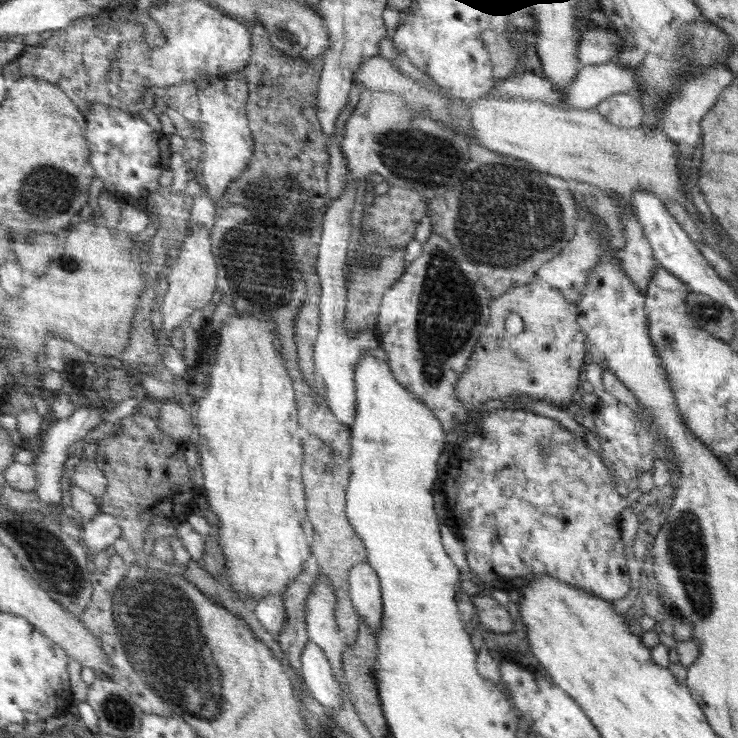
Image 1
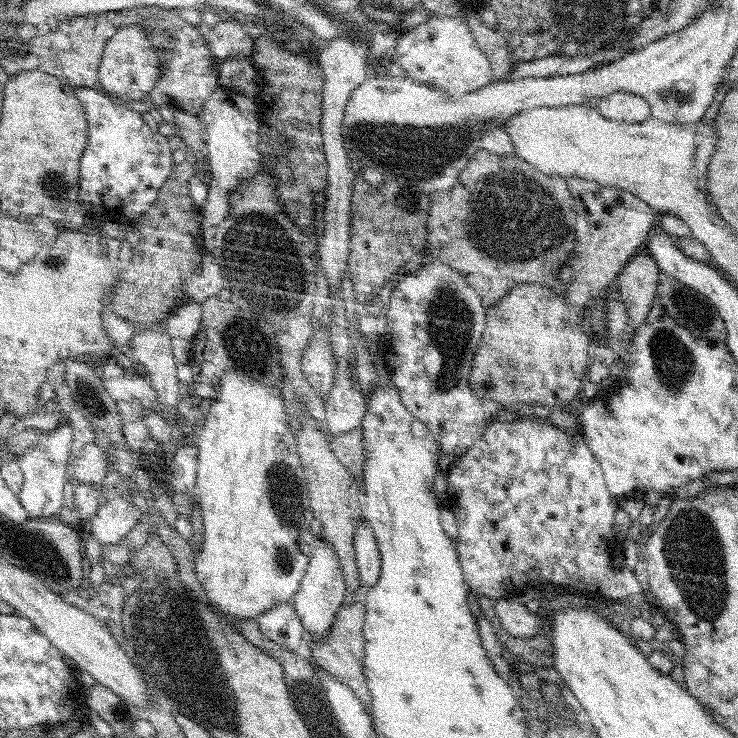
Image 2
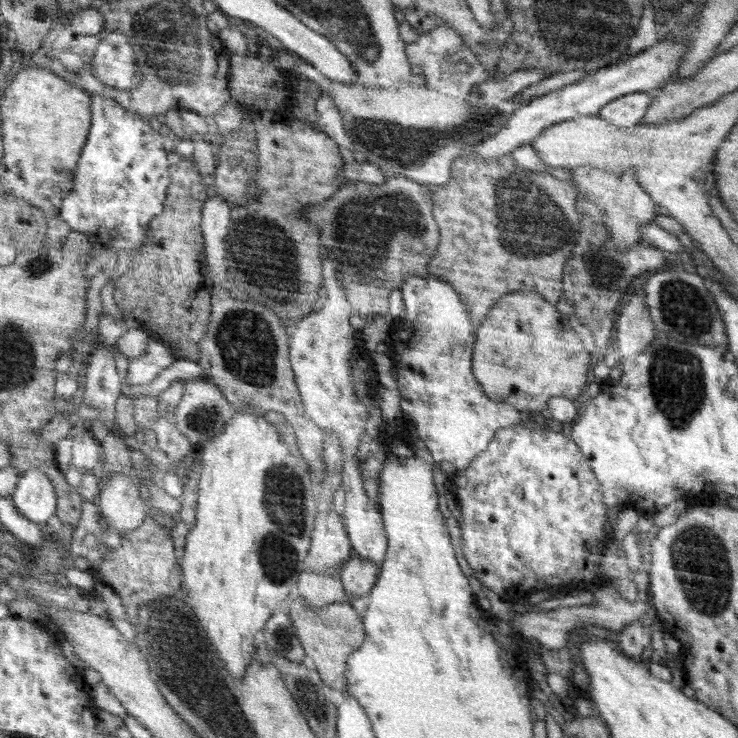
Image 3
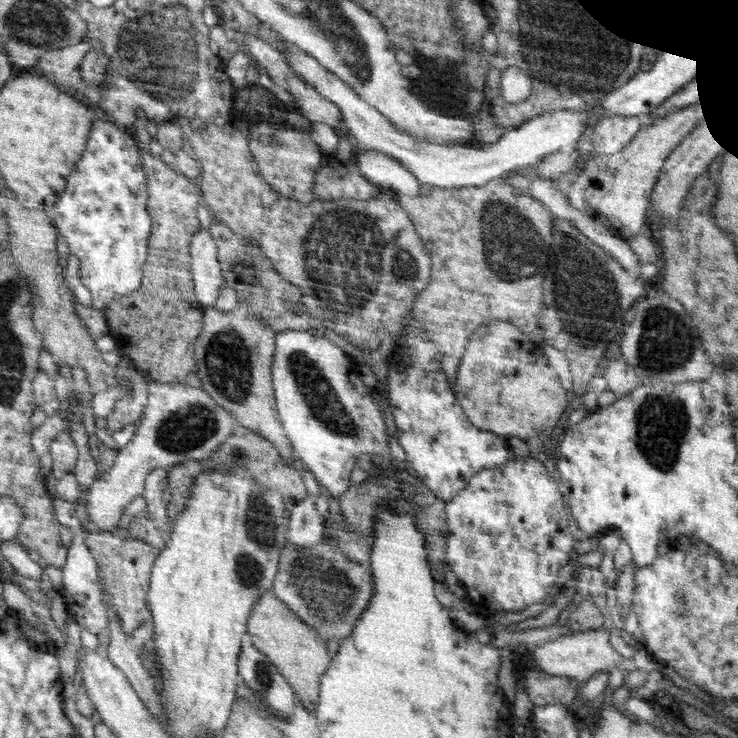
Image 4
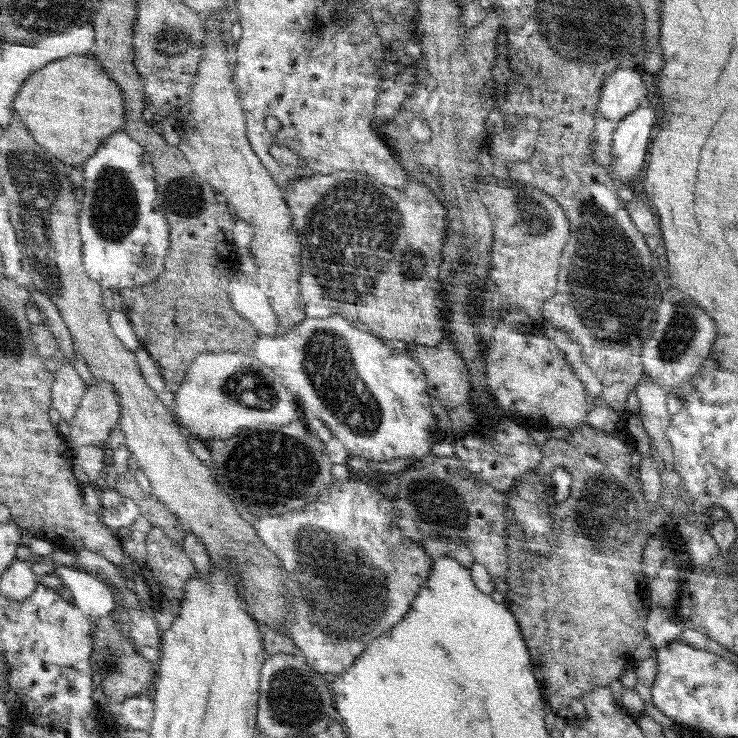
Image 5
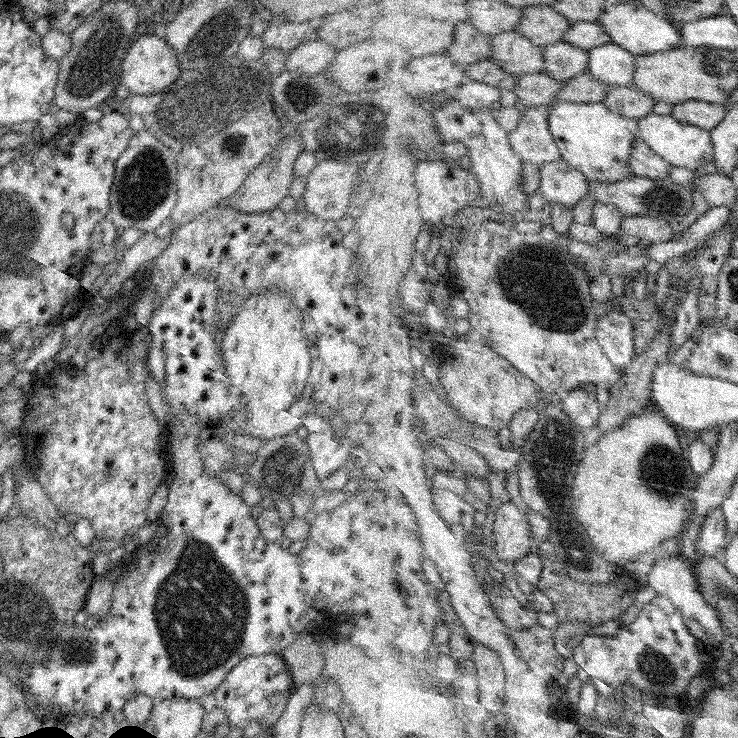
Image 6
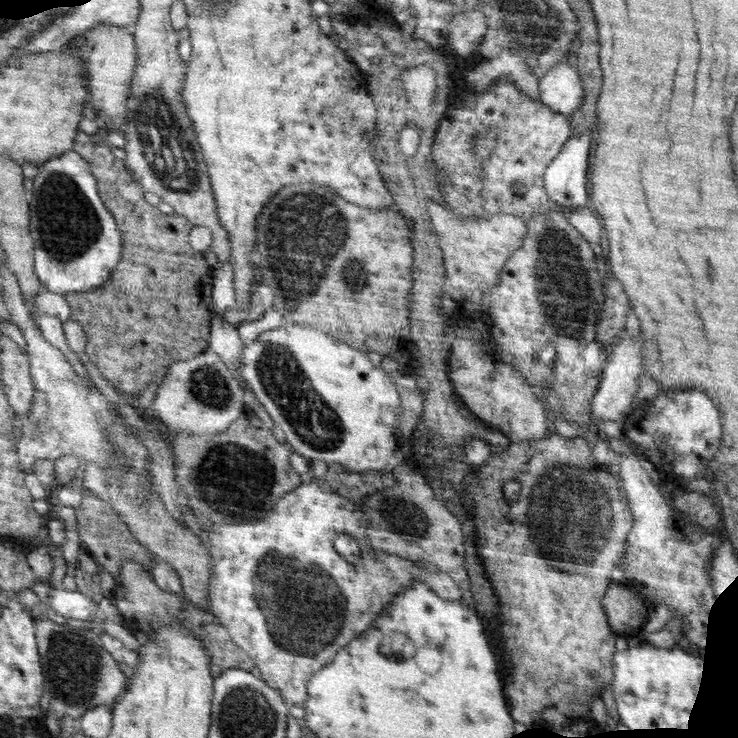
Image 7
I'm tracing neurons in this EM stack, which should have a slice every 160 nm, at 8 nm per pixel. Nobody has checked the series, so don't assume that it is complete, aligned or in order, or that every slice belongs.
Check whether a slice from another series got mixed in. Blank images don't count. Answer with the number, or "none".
6

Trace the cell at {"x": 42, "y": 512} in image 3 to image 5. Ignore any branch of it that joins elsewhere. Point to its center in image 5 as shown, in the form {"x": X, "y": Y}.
{"x": 1, "y": 548}

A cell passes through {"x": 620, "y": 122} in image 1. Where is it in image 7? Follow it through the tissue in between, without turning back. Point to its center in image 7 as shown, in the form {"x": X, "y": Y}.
{"x": 562, "y": 89}

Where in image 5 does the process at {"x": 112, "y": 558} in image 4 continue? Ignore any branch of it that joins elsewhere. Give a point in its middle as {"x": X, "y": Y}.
{"x": 166, "y": 569}

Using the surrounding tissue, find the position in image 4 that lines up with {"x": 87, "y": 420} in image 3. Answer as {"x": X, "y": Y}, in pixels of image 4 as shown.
{"x": 67, "y": 433}

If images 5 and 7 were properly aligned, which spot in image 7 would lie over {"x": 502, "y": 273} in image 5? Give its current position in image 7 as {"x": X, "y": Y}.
{"x": 455, "y": 279}

